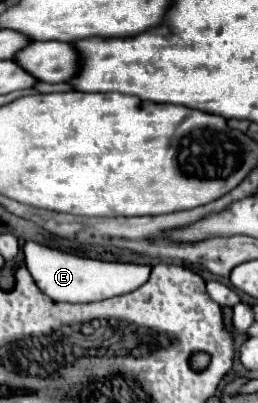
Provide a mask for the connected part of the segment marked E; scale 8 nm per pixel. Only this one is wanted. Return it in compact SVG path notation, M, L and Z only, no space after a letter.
M28 241L24 245L24 261L38 289L42 289L42 293L46 293L50 299L66 301L66 303L94 303L116 295L124 295L144 285L150 275L148 265L106 263L96 259L84 259L84 257L76 257L70 253L44 247L34 241Z

